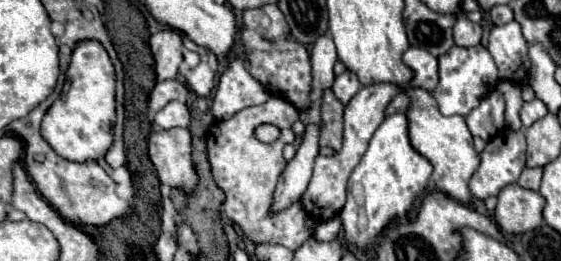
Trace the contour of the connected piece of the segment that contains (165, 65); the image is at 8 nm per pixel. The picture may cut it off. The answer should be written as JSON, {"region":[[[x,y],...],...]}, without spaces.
{"region":[[[165,29],[151,37],[151,53],[155,57],[155,75],[157,81],[167,81],[177,77],[177,69],[183,61],[183,45],[179,33]]]}

